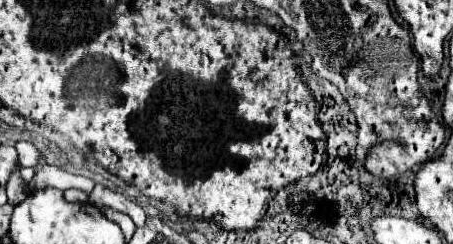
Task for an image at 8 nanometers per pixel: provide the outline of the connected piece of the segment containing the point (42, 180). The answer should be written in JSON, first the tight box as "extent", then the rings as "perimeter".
{"extent":[28,165,94,195],"perimeter":[[[40,165],[36,169],[34,179],[28,183],[28,189],[40,191],[40,189],[48,189],[48,187],[54,187],[54,189],[76,187],[76,189],[82,189],[84,193],[90,195],[94,189],[94,183],[82,175],[74,175],[64,169],[58,169],[56,165]]]}

